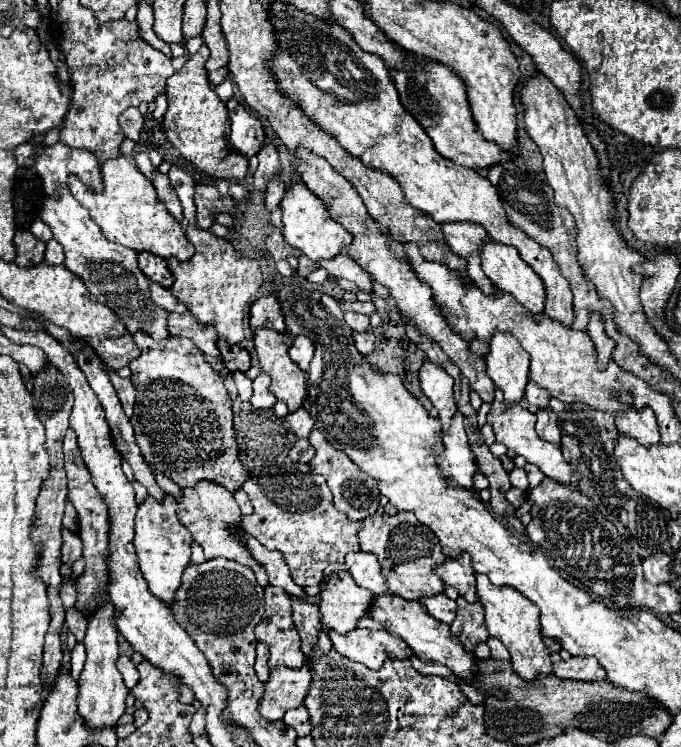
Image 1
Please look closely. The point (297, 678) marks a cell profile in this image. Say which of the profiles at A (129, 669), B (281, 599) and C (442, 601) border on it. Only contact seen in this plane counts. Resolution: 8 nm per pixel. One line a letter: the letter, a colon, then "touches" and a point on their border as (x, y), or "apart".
A: apart
B: touches (288, 666)
C: apart

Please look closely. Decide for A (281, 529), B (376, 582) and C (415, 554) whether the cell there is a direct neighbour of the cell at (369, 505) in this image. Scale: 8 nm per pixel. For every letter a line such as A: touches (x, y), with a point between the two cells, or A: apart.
A: touches (332, 495)
B: apart
C: touches (369, 515)

